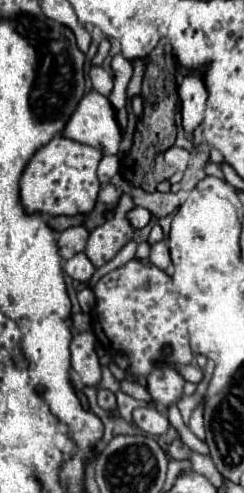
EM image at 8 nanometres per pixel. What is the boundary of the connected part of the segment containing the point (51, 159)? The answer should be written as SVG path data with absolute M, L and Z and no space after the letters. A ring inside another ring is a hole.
M56 135L48 145L40 147L28 161L20 179L20 205L28 215L88 215L96 207L100 181L96 175L102 153L90 145L82 145Z

